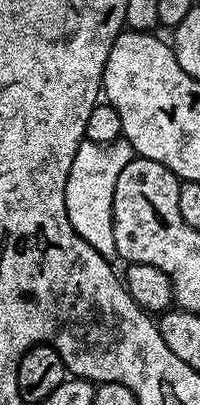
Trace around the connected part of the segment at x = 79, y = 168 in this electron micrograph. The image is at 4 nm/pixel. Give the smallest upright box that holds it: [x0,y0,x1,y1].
[65,140,134,260]

